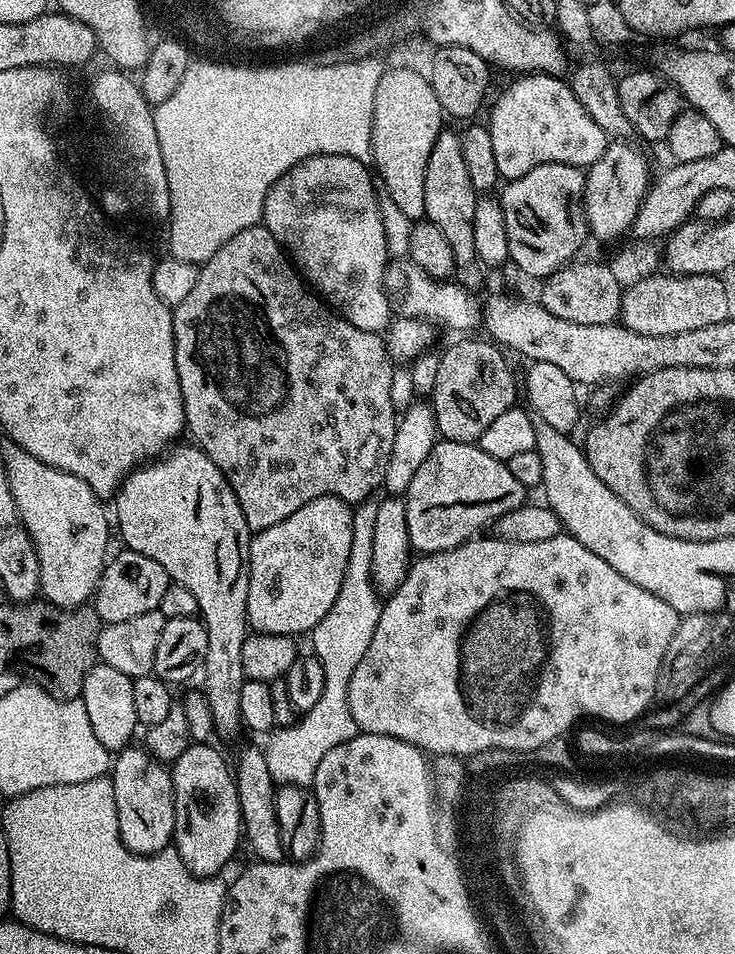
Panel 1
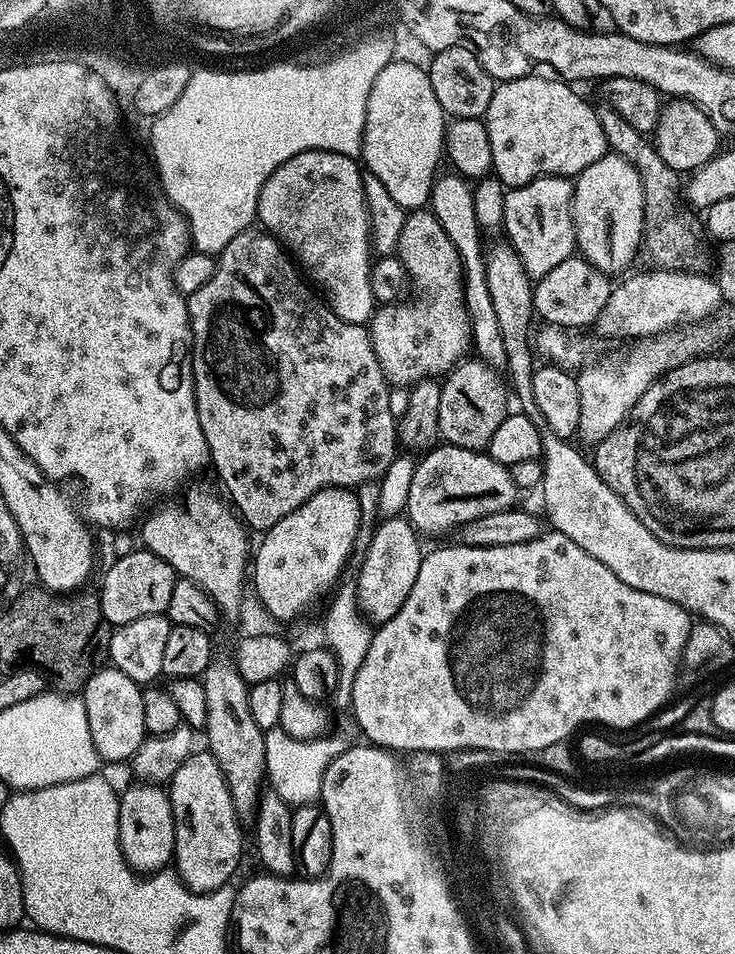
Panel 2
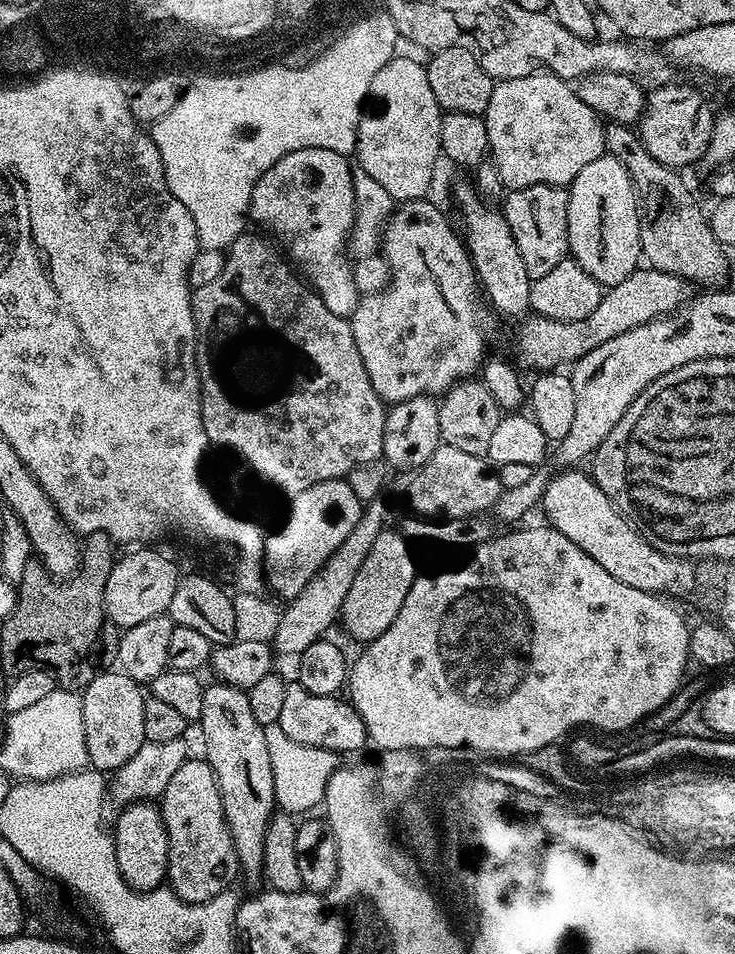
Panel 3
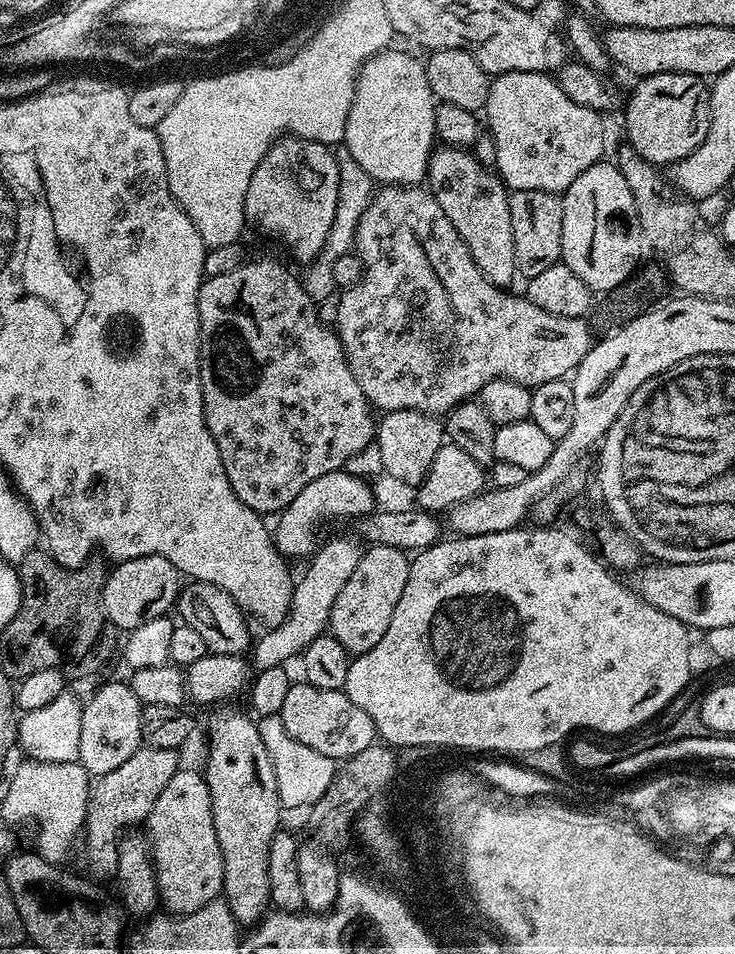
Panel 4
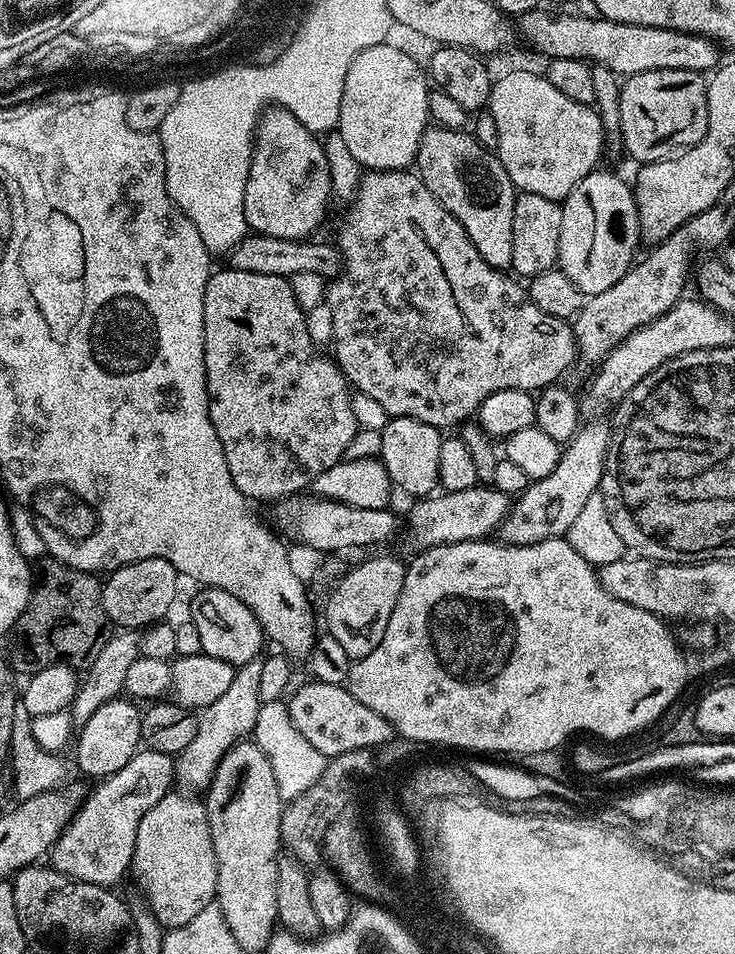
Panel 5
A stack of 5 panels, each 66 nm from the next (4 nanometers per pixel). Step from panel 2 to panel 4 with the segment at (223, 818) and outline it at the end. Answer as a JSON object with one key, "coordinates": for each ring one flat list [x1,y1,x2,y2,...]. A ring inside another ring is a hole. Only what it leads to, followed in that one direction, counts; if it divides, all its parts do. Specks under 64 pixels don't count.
{"coordinates":[[184,766,166,782,148,815,146,835,152,845,160,900,169,913,185,916,197,912,223,893,224,859,214,830,208,782,199,771]]}

